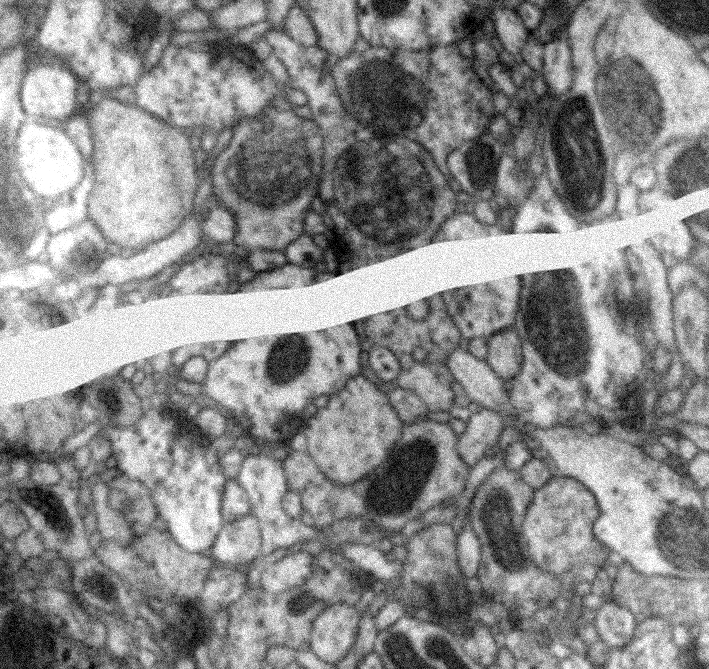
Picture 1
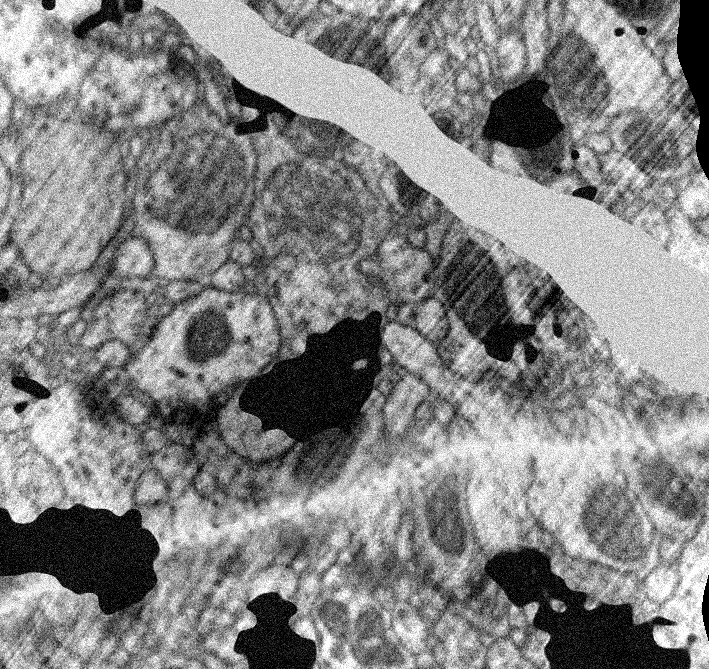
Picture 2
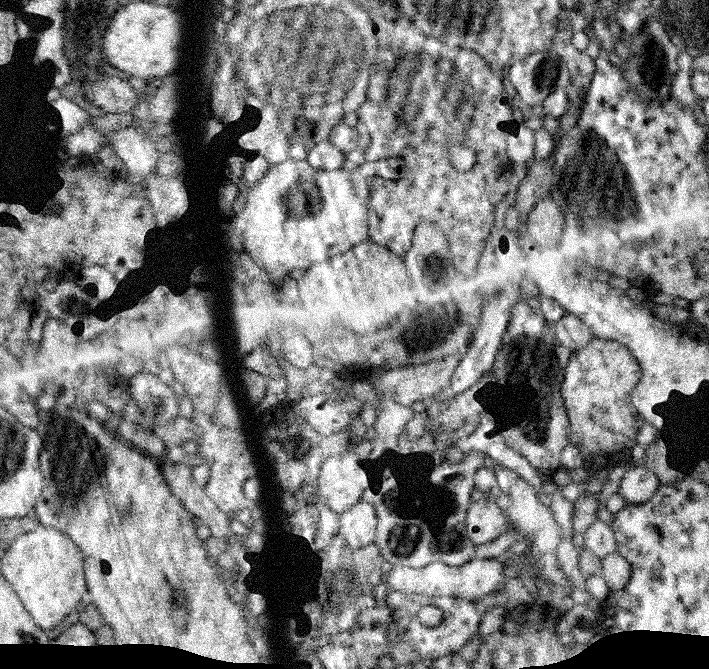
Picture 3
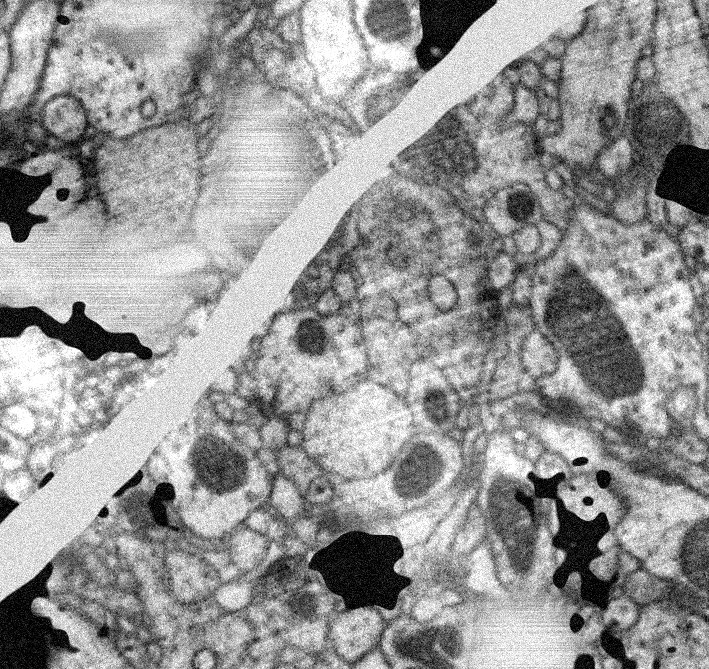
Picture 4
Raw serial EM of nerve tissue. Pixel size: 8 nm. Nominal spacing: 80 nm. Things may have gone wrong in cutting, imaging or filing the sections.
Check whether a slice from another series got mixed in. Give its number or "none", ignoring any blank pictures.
none

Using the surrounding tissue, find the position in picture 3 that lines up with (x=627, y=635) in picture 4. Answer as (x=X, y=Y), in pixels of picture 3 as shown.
(x=644, y=502)

